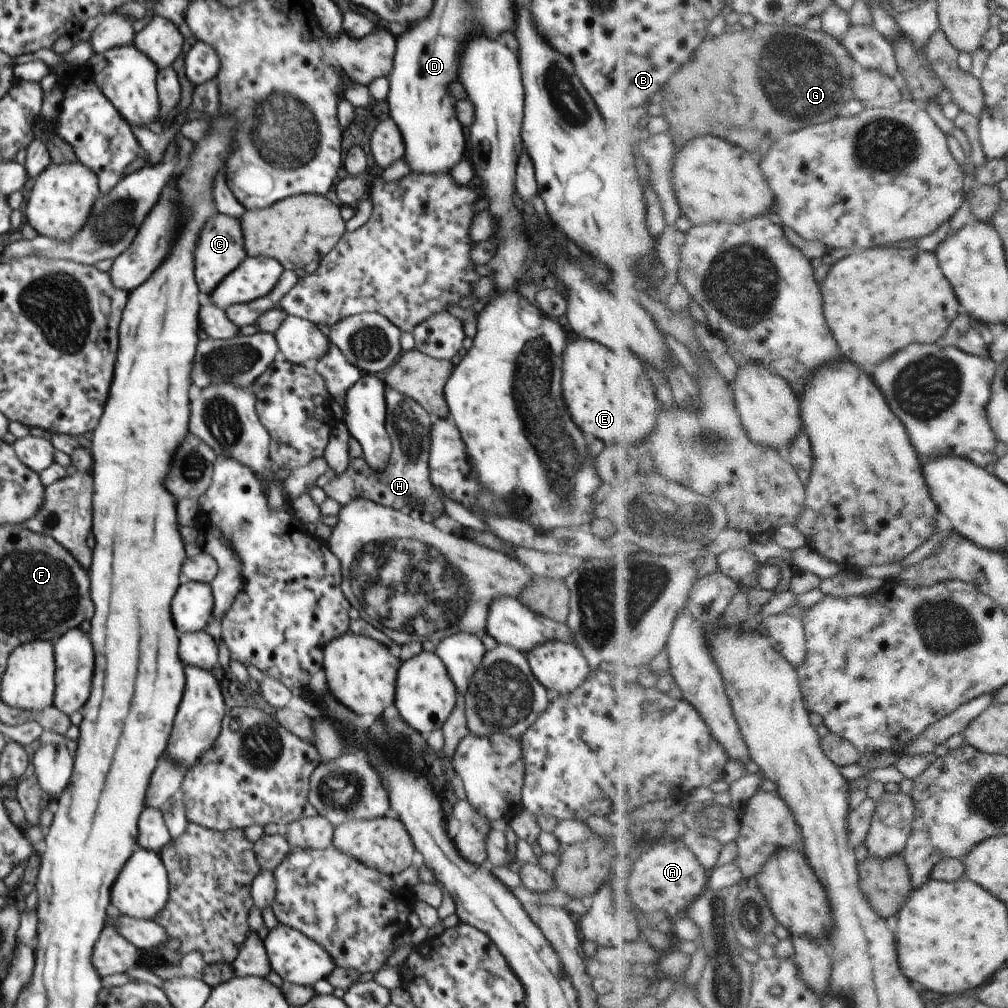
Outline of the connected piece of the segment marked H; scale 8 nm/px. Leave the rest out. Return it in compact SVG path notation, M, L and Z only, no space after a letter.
M385 388L385 398L385 428L392 446L386 468L376 471L363 457L351 458L343 474L338 475L328 468L315 481L316 486L324 490L327 498L334 499L342 507L355 499L364 498L392 509L411 511L426 520L434 521L445 514L444 502L429 480L429 451L434 418L416 400L396 390Z

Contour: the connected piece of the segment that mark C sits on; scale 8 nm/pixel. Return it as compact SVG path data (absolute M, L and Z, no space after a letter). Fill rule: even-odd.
M217 213L199 233L199 240L194 250L194 275L200 293L210 295L216 286L233 272L247 258L244 238L239 219Z

